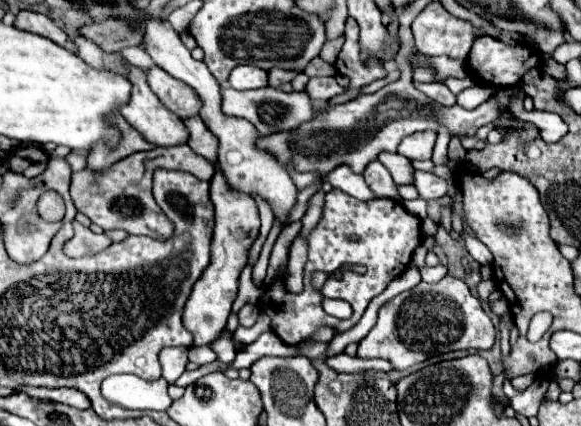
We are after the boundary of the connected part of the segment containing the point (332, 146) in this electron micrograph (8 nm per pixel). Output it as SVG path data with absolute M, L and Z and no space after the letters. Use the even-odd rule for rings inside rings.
M407 65L407 71L401 71L401 77L395 83L389 83L371 95L357 95L355 99L343 105L335 105L327 109L317 107L313 121L299 125L299 129L295 129L293 133L275 133L275 135L261 137L261 143L257 145L275 153L283 165L287 165L287 161L293 161L299 169L317 171L323 175L333 171L337 165L345 163L345 165L351 165L355 173L363 173L367 163L377 159L377 153L381 153L381 149L397 151L397 145L409 133L439 131L439 127L447 127L451 135L457 135L459 139L463 139L463 137L473 137L479 127L495 119L497 119L497 105L493 105L493 101L485 101L471 111L459 105L445 107L431 101L425 93L413 87L411 67ZM389 95L397 95L405 103L387 101ZM373 115L381 125L379 129L369 129L369 119Z

